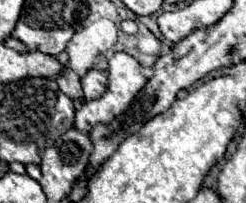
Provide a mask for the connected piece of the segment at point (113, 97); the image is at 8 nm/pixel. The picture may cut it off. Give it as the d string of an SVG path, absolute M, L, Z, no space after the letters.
M115 53L109 59L109 69L111 69L111 79L109 79L107 91L99 99L85 101L81 105L81 109L75 111L75 127L79 131L83 131L83 133L89 133L91 127L95 127L97 123L111 123L111 119L119 117L129 107L133 97L141 91L141 87L147 83L147 79L141 73L141 65L131 55L127 55L127 53Z

